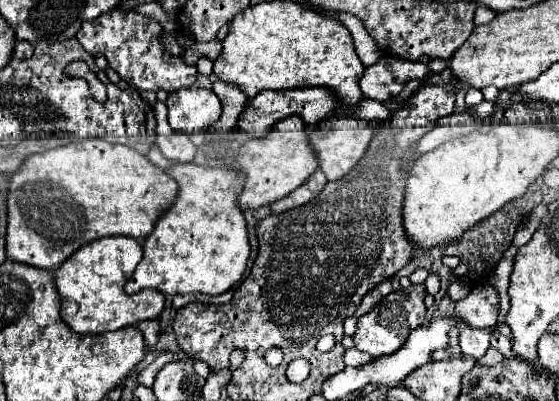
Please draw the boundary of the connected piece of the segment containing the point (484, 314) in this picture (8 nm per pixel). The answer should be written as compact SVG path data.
M494 285L472 289L464 299L456 303L454 309L454 315L458 319L464 319L472 327L496 325L498 313L500 313L500 299Z

